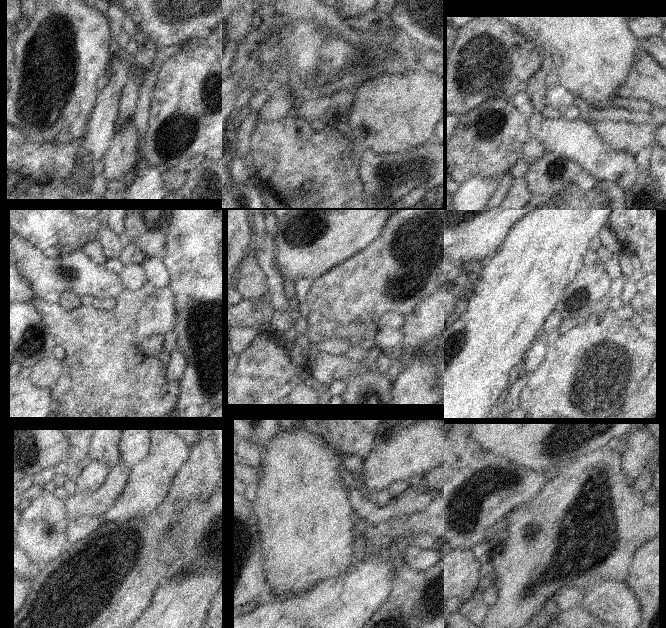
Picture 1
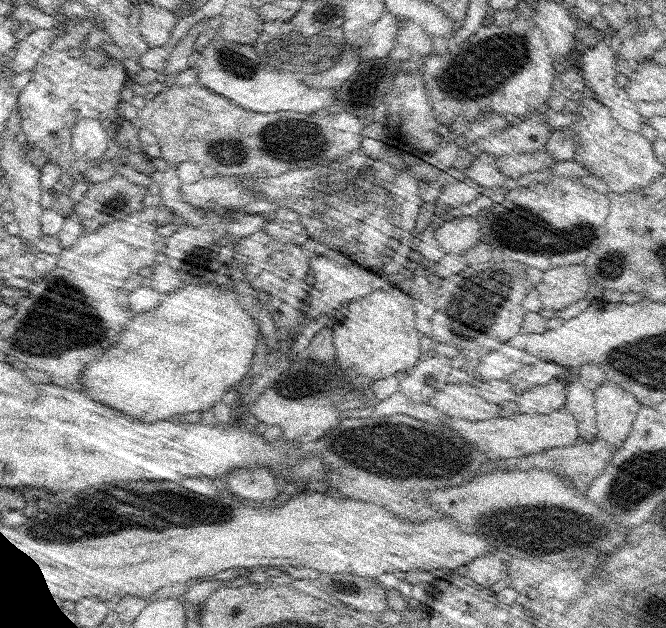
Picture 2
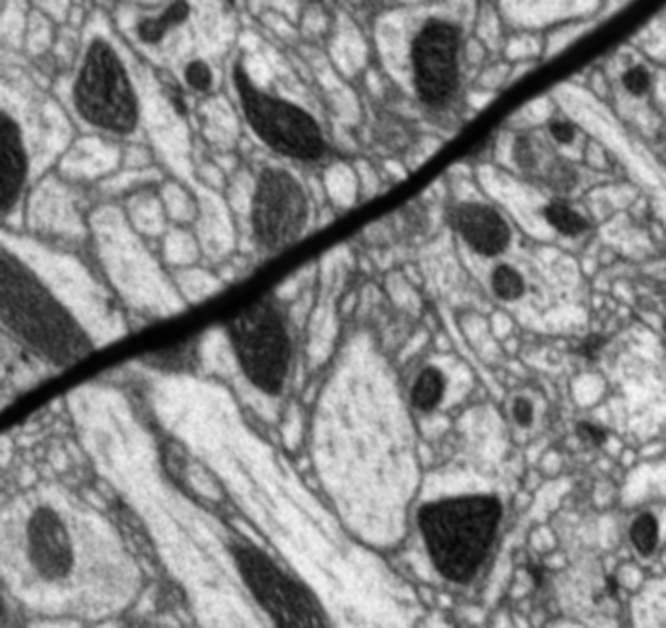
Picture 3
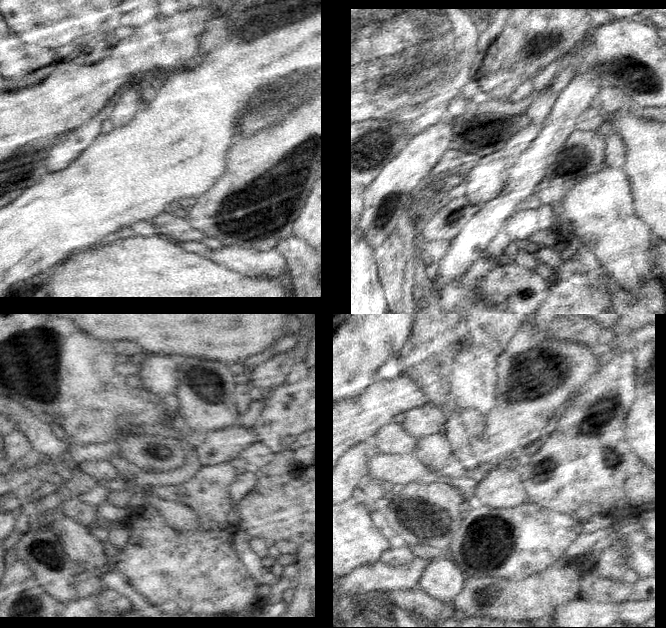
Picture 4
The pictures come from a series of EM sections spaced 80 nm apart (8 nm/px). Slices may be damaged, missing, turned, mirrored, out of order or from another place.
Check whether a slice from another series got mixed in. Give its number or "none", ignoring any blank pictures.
none

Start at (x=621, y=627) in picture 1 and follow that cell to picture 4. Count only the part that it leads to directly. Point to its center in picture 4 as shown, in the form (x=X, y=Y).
(x=472, y=386)

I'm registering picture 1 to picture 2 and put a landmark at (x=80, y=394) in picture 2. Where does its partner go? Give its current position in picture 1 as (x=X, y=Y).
(x=287, y=590)

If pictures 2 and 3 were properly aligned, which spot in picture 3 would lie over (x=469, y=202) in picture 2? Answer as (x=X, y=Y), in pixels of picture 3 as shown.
(x=359, y=164)

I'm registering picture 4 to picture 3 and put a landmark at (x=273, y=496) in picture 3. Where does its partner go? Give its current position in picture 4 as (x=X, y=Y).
(x=111, y=187)

